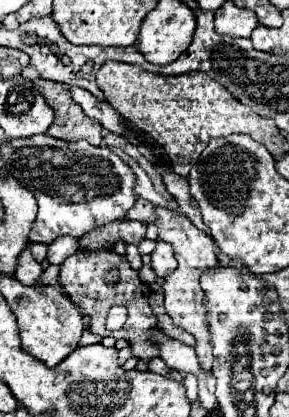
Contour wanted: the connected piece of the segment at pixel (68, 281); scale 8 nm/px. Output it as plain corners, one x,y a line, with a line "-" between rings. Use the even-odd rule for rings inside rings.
99,248
99,250
77,250
75,254
71,254
61,264
59,284
63,286
63,290
71,298
71,302
85,316
89,316
89,330
93,334
113,336
117,340
119,338
127,340
129,346
131,346
133,356
139,358
139,360
143,360
143,362
149,362
149,360
153,360
153,358
159,356
159,346
155,344
153,334
151,334
153,328
159,330
159,322
157,322
157,318
155,318
155,314
153,314
151,306
149,306
151,288
139,280
139,274
129,266
129,262
127,262
125,256
119,256
113,250
105,250
105,248
-
111,268
117,268
121,272
121,280
117,284
105,284
103,282
105,272
111,270
-
115,304
123,304
129,310
129,318
127,318
127,322
125,322
125,326
121,330
109,332
105,328
105,318
107,318
109,308
115,306

